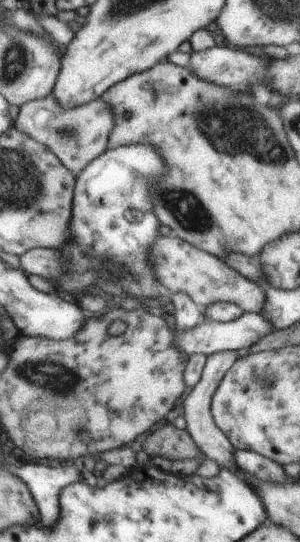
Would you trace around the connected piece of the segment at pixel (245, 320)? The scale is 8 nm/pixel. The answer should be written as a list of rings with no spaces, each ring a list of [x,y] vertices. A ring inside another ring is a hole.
[[[243,312],[237,319],[233,319],[231,322],[226,323],[201,318],[201,320],[191,329],[181,333],[174,332],[174,345],[183,352],[186,352],[188,356],[195,353],[201,353],[208,357],[210,354],[214,353],[236,351],[239,350],[239,348],[247,349],[269,333],[274,332],[272,332],[272,326],[263,315],[259,313]]]

